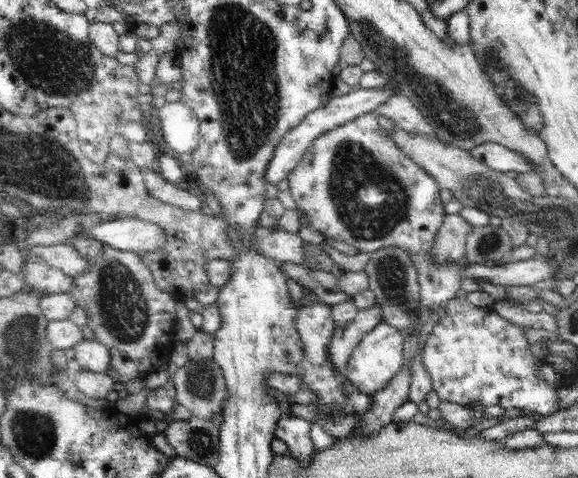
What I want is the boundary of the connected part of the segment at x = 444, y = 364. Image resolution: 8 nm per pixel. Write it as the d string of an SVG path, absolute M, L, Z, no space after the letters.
M463 294L450 301L447 307L446 317L440 318L428 335L422 357L432 380L433 390L441 401L467 406L471 400L477 400L477 403L484 403L486 406L498 405L504 409L528 410L543 416L558 411L560 388L552 386L540 374L538 362L530 350L532 345L526 338L523 326L511 323L494 310L474 307Z

